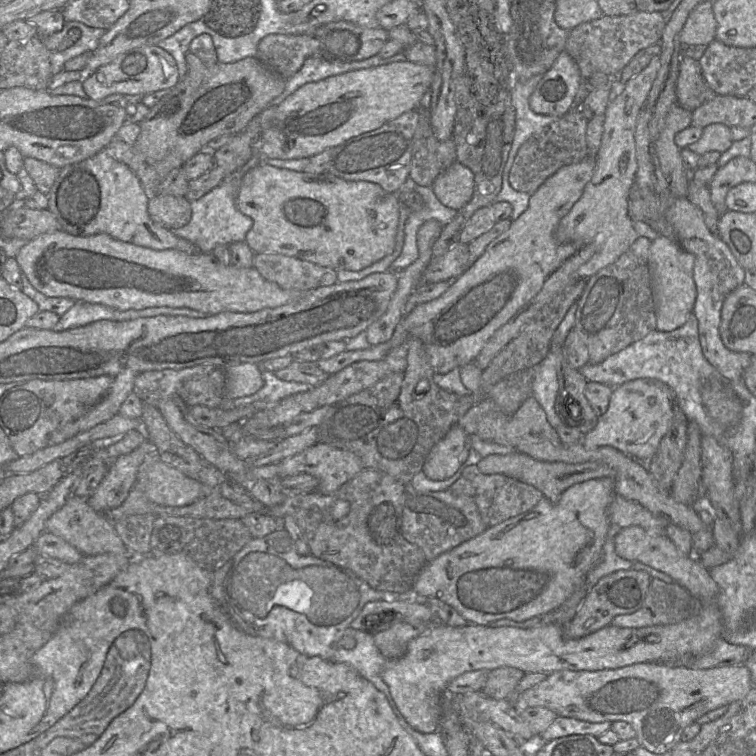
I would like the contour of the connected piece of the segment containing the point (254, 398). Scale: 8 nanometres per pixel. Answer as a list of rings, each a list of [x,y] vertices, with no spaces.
[[[263,370],[262,378],[264,380],[263,387],[252,395],[238,397],[232,400],[233,407],[242,407],[252,404],[255,405],[257,409],[260,409],[267,405],[277,403],[288,396],[305,392],[311,388],[311,386],[305,383],[281,380],[271,371]]]

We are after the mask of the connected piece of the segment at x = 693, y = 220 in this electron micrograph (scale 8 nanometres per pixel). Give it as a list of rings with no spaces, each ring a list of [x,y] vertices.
[[[673,197],[665,211],[665,217],[672,225],[679,245],[695,257],[693,279],[696,285],[696,299],[692,314],[698,320],[702,353],[722,376],[731,381],[743,381],[743,373],[754,356],[729,350],[722,342],[719,327],[723,302],[732,291],[745,285],[745,269],[738,263],[727,244],[711,233],[700,210],[687,197]]]

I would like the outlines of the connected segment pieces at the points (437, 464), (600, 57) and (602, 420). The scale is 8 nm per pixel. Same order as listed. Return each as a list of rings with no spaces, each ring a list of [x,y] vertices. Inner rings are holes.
[[[459,425],[452,426],[445,437],[430,451],[422,471],[434,481],[452,477],[460,467],[459,456],[466,442],[468,434]]]
[[[661,12],[634,13],[620,16],[604,15],[578,25],[569,31],[565,51],[574,59],[584,80],[596,73],[604,73],[614,79],[642,49],[660,42],[666,20]]]
[[[635,379],[613,388],[607,411],[599,417],[596,427],[583,436],[588,449],[612,447],[648,463],[657,452],[673,418],[674,394],[672,389],[658,380]]]

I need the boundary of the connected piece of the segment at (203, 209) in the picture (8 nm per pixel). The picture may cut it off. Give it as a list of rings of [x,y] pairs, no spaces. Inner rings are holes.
[[[236,171],[227,176],[219,186],[203,197],[190,201],[192,216],[189,223],[176,230],[171,230],[178,237],[193,243],[200,253],[209,254],[218,245],[227,245],[245,240],[247,232],[253,226],[253,220],[239,211],[236,196],[242,176],[245,172]]]

